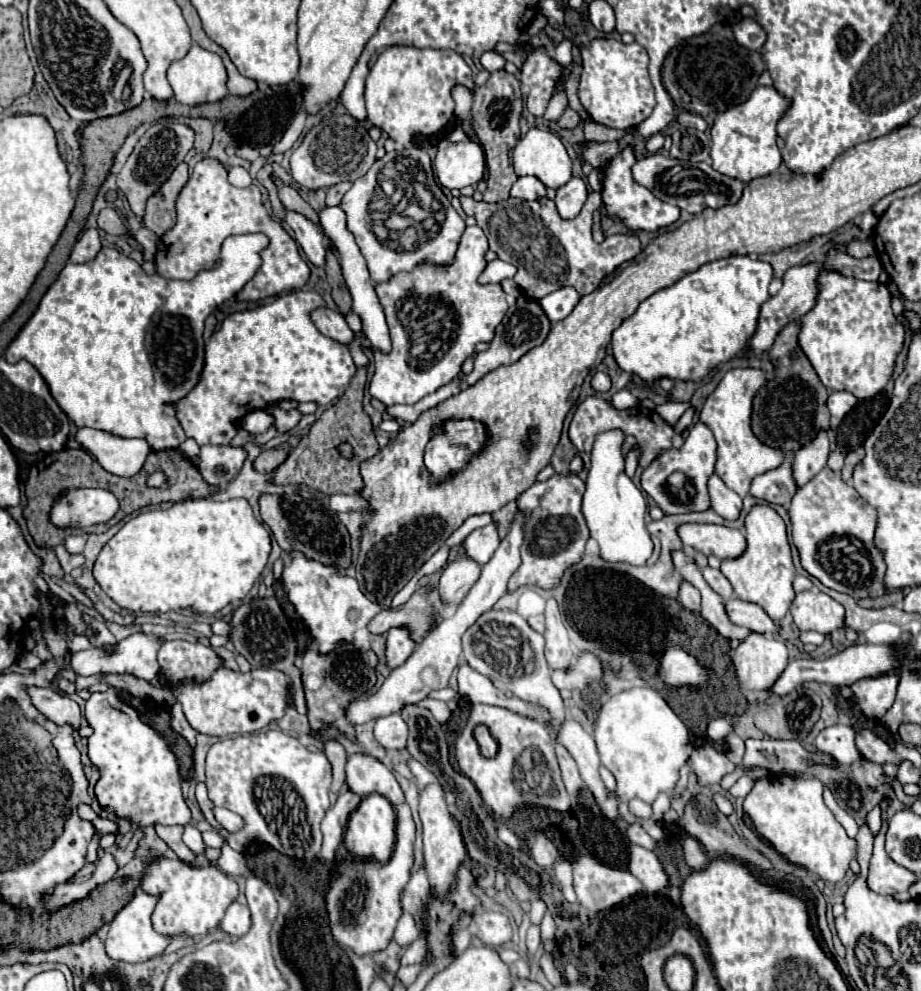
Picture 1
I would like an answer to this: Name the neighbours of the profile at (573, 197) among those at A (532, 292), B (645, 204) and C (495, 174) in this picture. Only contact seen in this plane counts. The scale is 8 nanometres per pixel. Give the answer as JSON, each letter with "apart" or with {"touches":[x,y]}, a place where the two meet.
{"A":{"touches":[573,217]},"B":"apart","C":"apart"}

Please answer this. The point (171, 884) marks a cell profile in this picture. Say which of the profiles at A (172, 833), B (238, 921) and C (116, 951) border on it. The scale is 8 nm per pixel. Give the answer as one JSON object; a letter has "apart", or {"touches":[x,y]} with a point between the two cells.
{"A":{"touches":[183,861]},"B":{"touches":[224,913]},"C":{"touches":[153,911]}}

